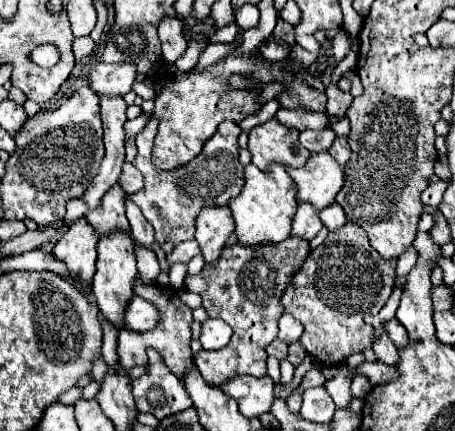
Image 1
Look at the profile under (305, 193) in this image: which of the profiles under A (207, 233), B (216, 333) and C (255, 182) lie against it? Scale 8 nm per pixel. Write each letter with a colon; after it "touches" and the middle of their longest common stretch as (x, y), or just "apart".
A: apart
B: apart
C: touches (292, 184)

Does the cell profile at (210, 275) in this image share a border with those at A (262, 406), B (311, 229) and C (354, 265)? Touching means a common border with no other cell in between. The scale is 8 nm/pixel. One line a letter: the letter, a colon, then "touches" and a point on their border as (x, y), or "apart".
A: touches (243, 374)
B: touches (300, 238)
C: touches (291, 282)

